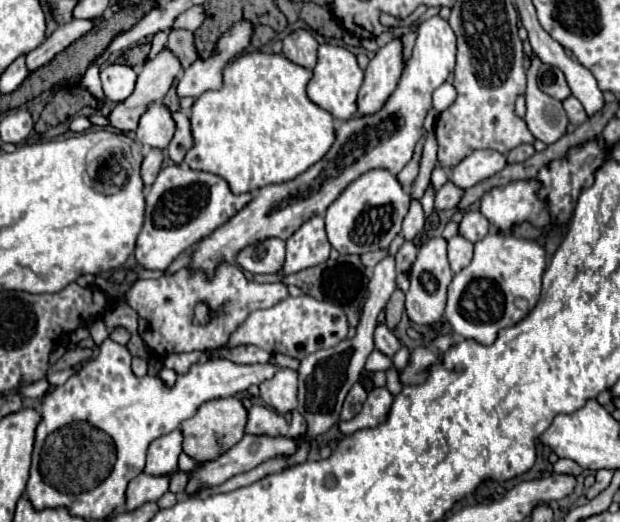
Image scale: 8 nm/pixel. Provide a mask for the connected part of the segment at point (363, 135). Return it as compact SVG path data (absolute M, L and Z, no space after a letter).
M432 16L420 24L414 50L404 66L398 88L392 92L386 104L374 114L340 122L336 130L336 142L332 144L330 152L304 174L282 184L260 188L234 218L230 218L224 226L214 230L196 246L190 268L202 268L208 274L214 274L214 268L220 262L234 262L236 254L246 248L246 244L254 244L272 236L282 240L290 238L312 216L324 216L326 208L346 190L346 186L368 170L384 168L392 174L398 174L412 158L424 118L432 108L432 92L454 70L454 58L456 40L450 24L440 16Z

